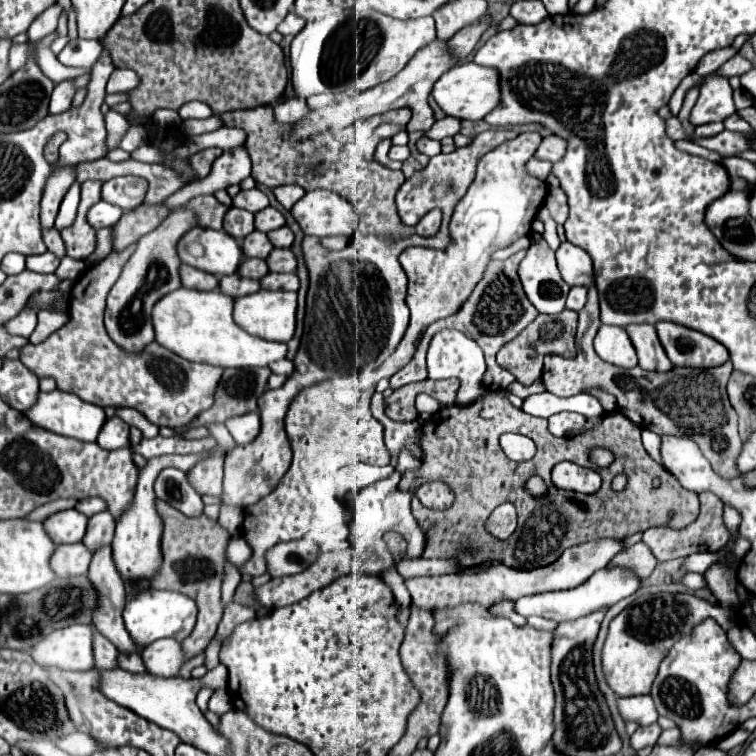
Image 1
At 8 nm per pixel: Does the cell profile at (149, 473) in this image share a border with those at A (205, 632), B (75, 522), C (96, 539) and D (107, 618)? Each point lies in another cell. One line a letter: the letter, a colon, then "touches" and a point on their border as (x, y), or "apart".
A: touches (158, 514)
B: apart
C: touches (114, 531)
D: touches (115, 565)

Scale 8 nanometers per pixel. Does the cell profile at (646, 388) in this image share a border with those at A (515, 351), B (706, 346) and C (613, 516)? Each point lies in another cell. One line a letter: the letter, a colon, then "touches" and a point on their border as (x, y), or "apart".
A: touches (554, 354)
B: touches (700, 368)
C: touches (628, 418)

